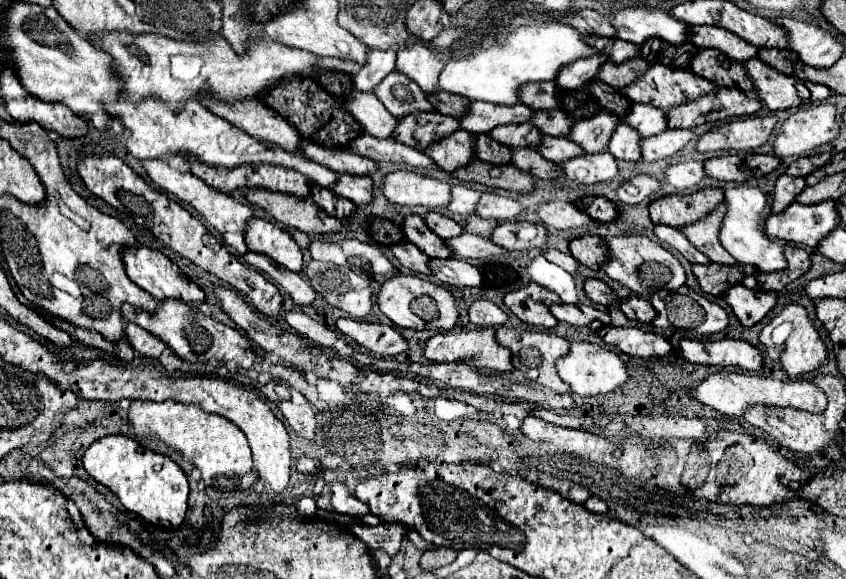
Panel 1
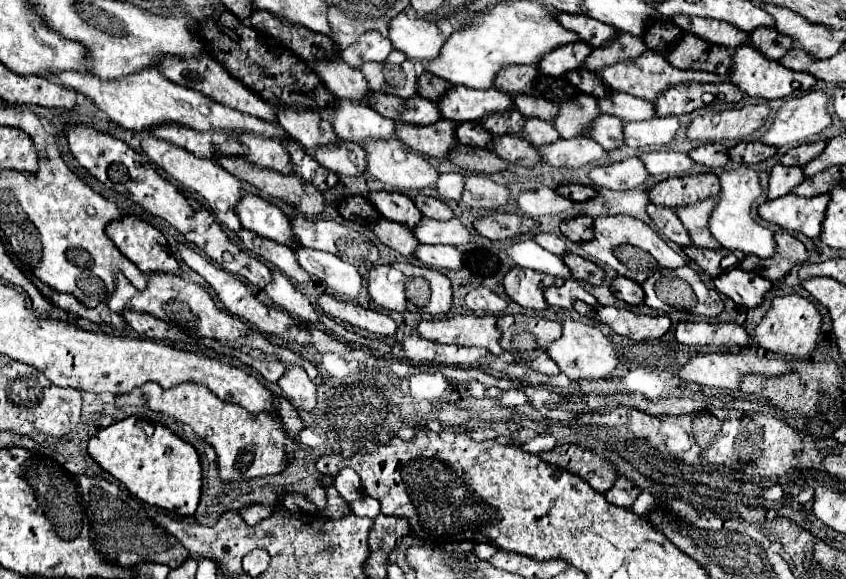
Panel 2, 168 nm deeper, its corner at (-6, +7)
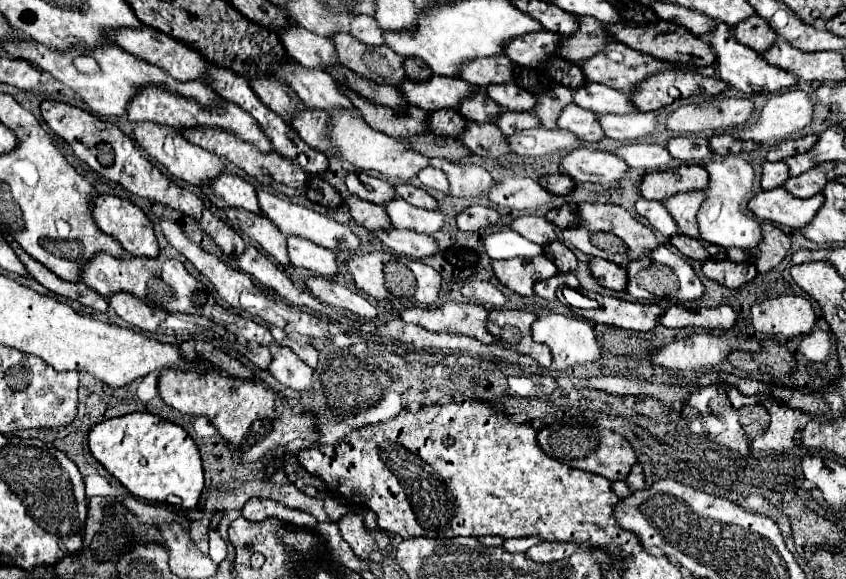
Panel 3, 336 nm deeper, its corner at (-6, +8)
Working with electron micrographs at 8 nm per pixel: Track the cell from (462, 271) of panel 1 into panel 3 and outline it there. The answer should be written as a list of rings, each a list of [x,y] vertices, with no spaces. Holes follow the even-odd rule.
[[[391,228],[387,232],[385,230],[379,230],[379,232],[375,232],[375,236],[385,246],[389,246],[393,254],[415,258],[415,260],[433,256],[439,250],[439,246],[437,246],[437,242],[435,242],[433,236],[417,234],[413,230],[397,230],[397,228]]]

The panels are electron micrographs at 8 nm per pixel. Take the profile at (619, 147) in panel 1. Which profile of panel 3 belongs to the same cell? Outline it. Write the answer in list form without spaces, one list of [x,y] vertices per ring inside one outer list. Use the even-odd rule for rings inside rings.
[[[569,104],[563,110],[557,124],[563,130],[571,130],[573,134],[577,134],[585,142],[599,142],[599,140],[605,138],[603,128],[599,126],[599,116],[595,112],[583,110],[583,108],[575,106],[575,104]]]

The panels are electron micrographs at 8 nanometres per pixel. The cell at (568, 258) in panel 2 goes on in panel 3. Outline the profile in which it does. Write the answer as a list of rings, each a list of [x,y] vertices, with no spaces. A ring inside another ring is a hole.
[[[555,240],[555,242],[547,244],[545,246],[545,256],[551,258],[551,262],[559,268],[559,272],[575,272],[577,266],[579,266],[575,254],[561,240]]]

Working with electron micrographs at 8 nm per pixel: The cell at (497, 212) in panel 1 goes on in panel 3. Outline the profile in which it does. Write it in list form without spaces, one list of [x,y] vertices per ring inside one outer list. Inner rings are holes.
[[[433,158],[431,166],[441,168],[449,178],[449,192],[457,198],[477,198],[487,196],[493,186],[493,178],[487,170],[475,164],[455,164],[443,158]]]

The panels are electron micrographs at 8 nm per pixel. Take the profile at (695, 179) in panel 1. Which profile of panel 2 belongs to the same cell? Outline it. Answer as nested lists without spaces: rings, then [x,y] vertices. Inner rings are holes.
[[[645,151],[639,155],[649,175],[687,175],[695,165],[689,155],[675,151]]]

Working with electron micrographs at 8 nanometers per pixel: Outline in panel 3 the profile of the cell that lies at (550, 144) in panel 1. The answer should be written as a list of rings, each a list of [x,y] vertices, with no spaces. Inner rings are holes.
[[[503,112],[497,118],[497,126],[505,136],[517,134],[519,130],[529,130],[539,126],[539,118],[535,118],[535,114],[531,112]]]

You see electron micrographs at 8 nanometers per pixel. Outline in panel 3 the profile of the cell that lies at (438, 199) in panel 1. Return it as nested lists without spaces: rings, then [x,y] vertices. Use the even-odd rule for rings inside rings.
[[[351,112],[333,114],[329,134],[331,134],[331,140],[335,142],[335,148],[339,150],[341,158],[351,162],[361,172],[379,172],[383,176],[409,182],[411,178],[415,178],[419,174],[419,170],[427,168],[431,162],[427,156],[411,150],[409,144],[373,130],[359,114],[351,114]]]

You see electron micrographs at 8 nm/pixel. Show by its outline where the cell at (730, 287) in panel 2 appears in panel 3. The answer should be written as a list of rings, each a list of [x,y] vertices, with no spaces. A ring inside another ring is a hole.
[[[721,260],[721,262],[705,262],[703,264],[703,274],[721,286],[727,286],[729,290],[739,290],[743,282],[751,282],[757,276],[757,268],[751,262],[731,262],[731,260]]]

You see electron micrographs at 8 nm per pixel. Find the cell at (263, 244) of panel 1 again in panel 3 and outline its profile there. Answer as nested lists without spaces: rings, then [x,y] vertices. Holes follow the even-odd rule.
[[[223,172],[209,188],[203,188],[203,192],[217,208],[243,208],[255,214],[263,214],[255,188],[231,172]]]

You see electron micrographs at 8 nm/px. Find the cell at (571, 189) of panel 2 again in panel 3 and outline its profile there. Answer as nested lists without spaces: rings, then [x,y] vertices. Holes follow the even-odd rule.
[[[559,174],[543,176],[543,178],[539,178],[539,184],[545,190],[549,190],[551,194],[557,194],[557,196],[567,196],[575,188],[575,182],[569,176],[559,176]]]

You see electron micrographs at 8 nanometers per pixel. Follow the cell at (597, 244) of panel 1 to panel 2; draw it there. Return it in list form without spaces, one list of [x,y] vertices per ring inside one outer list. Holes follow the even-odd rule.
[[[579,215],[573,219],[565,219],[561,223],[561,233],[575,243],[589,241],[593,237],[593,219],[589,215]]]

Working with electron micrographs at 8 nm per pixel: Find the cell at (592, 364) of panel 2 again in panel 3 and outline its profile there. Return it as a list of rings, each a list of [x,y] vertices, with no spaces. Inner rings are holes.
[[[563,314],[539,316],[539,320],[533,324],[533,340],[549,346],[549,350],[553,354],[553,368],[555,370],[567,370],[571,366],[595,362],[601,358],[601,348],[597,344],[591,324],[585,320],[577,320],[573,316],[563,316]]]

